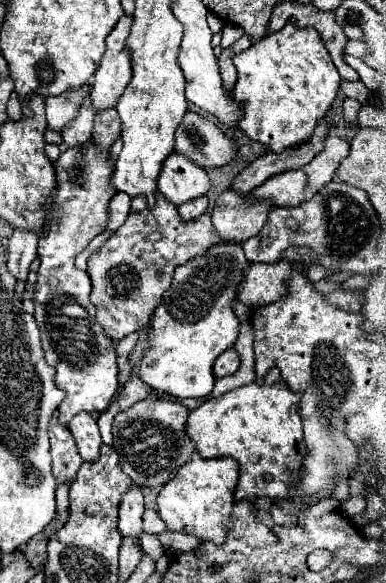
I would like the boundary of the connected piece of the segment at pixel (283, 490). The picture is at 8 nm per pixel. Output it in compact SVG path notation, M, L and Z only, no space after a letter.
M273 368L265 384L247 384L239 386L235 390L225 392L219 398L209 398L205 404L189 412L187 420L187 434L193 440L197 454L201 458L219 458L219 456L231 456L239 462L239 484L235 490L235 502L243 502L255 496L287 496L289 488L293 488L301 476L301 462L307 454L305 442L303 442L303 422L299 418L299 402L301 394L291 392L289 386L283 382L277 368Z

